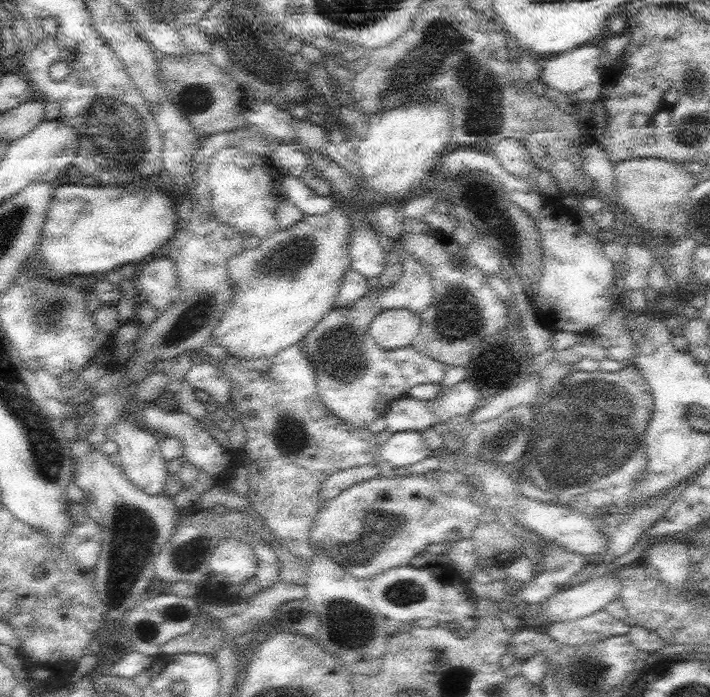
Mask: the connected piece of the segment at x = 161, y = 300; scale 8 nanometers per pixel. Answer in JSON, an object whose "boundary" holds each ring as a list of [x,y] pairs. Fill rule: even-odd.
{"boundary":[[[161,254],[145,260],[137,268],[135,280],[137,280],[137,294],[151,308],[155,308],[157,314],[169,310],[181,294],[177,264],[169,254]]]}

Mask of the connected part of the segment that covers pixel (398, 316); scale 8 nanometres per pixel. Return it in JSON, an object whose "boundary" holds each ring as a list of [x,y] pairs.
{"boundary":[[[395,308],[395,310],[381,310],[371,322],[369,322],[369,336],[375,344],[385,348],[387,352],[393,350],[407,350],[415,336],[421,330],[421,316],[407,310],[407,308]]]}

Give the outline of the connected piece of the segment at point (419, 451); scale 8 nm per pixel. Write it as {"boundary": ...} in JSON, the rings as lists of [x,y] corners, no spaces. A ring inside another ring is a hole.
{"boundary":[[[397,432],[391,434],[385,444],[379,446],[375,462],[389,464],[395,468],[409,468],[411,464],[433,456],[433,452],[423,444],[421,432]]]}

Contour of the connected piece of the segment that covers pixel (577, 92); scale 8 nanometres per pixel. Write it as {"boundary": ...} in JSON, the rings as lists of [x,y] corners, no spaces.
{"boundary":[[[583,44],[575,50],[567,50],[551,60],[547,60],[541,68],[539,82],[543,82],[547,88],[555,88],[565,96],[575,96],[579,104],[599,104],[601,102],[601,86],[603,86],[603,70],[601,70],[601,44],[591,46]]]}

